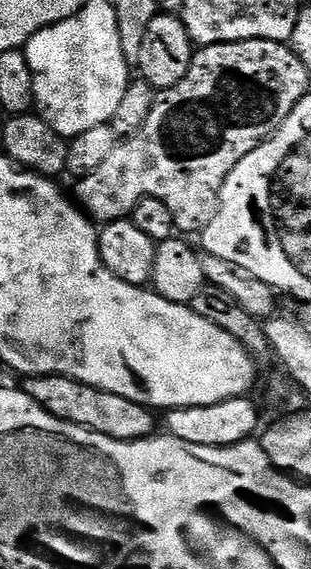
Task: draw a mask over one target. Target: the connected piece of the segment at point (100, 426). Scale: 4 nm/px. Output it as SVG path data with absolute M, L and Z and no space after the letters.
M62 376L25 377L22 388L42 408L46 408L46 412L70 424L85 426L86 429L98 432L102 436L110 436L114 440L133 442L139 438L153 437L158 430L157 415L149 407L134 400L126 400L126 396L114 396L114 392L102 392L78 380L70 380Z

